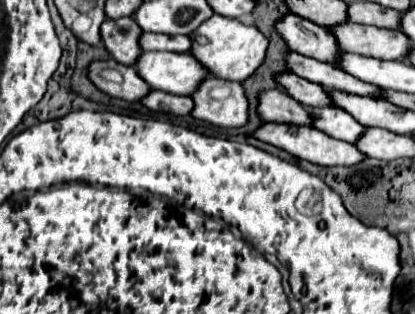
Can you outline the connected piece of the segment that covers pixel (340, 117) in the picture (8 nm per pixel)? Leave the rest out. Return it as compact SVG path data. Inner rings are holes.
M327 107L327 109L309 109L309 111L315 117L315 127L333 139L355 143L367 129L343 109Z

